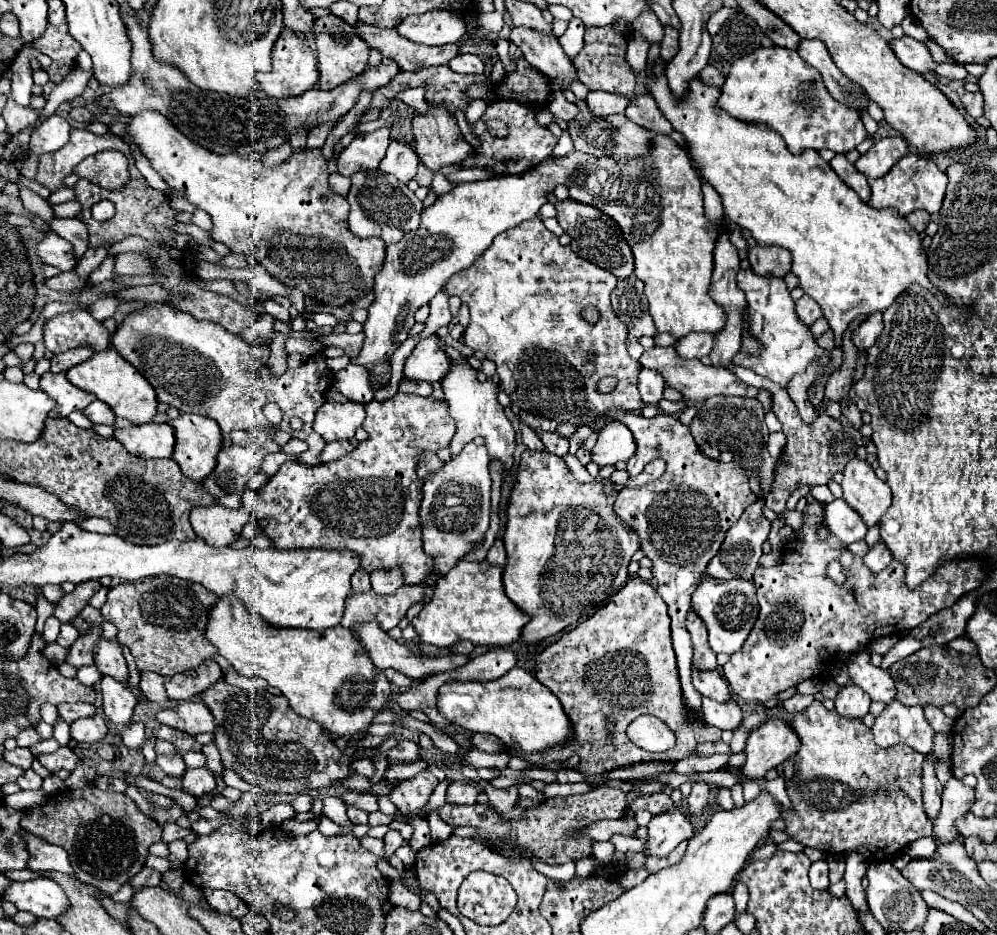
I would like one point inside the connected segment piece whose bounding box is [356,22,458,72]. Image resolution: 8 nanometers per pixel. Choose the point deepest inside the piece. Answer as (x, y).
(411, 56)

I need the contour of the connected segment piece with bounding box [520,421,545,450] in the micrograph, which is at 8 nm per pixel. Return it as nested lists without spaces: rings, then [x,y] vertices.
[[[520,421],[522,441],[528,449],[544,450],[544,445],[534,430],[531,430],[524,422]]]

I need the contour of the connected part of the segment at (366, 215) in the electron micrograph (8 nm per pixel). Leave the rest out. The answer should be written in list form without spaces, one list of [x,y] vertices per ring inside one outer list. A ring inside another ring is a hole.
[[[358,172],[352,176],[352,188],[346,196],[350,204],[350,214],[348,214],[348,228],[358,234],[360,238],[368,236],[378,236],[386,244],[398,242],[402,234],[416,230],[420,224],[420,214],[422,214],[422,202],[414,196],[414,192],[398,182],[392,174],[380,174],[376,172]]]

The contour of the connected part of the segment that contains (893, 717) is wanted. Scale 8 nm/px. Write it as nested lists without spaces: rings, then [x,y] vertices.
[[[898,700],[890,702],[878,716],[872,726],[874,740],[880,748],[892,744],[908,744],[920,754],[932,752],[934,730],[924,718],[920,706],[902,706]]]

